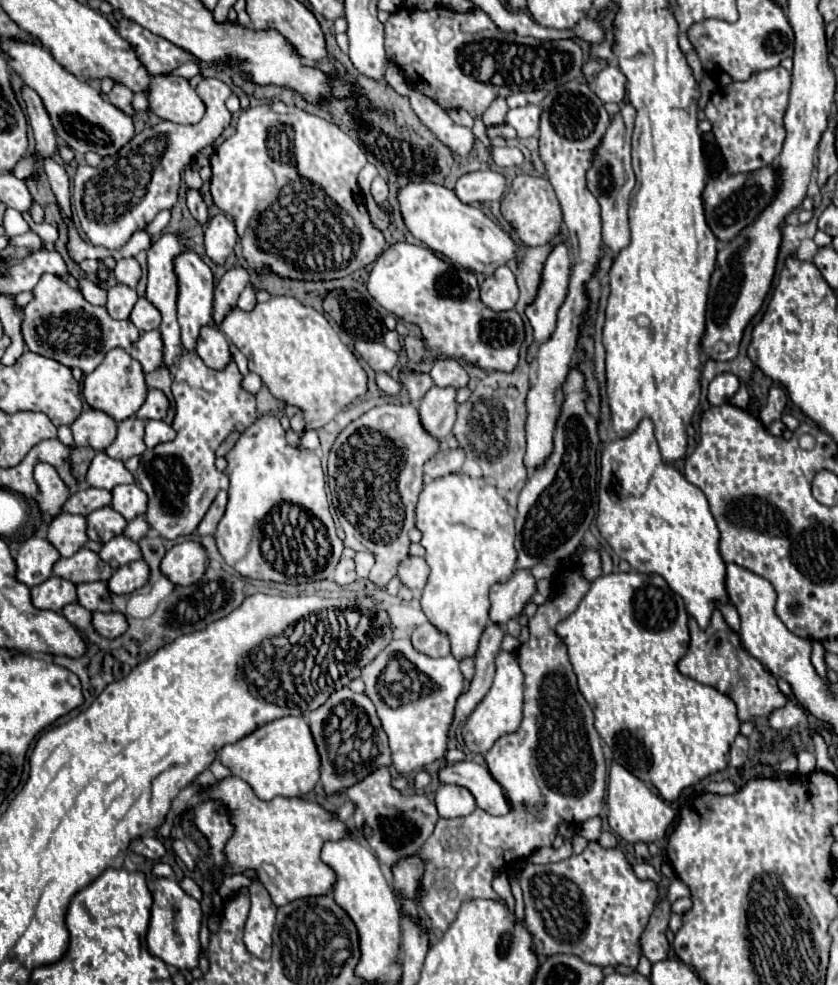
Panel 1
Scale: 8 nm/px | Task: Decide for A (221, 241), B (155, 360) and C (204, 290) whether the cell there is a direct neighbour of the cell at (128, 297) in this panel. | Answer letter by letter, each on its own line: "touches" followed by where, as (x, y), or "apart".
A: apart
B: apart
C: apart

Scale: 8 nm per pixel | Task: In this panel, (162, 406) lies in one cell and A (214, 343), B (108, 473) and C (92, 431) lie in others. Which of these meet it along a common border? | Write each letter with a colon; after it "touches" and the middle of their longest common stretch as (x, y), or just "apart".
A: apart
B: apart
C: apart

